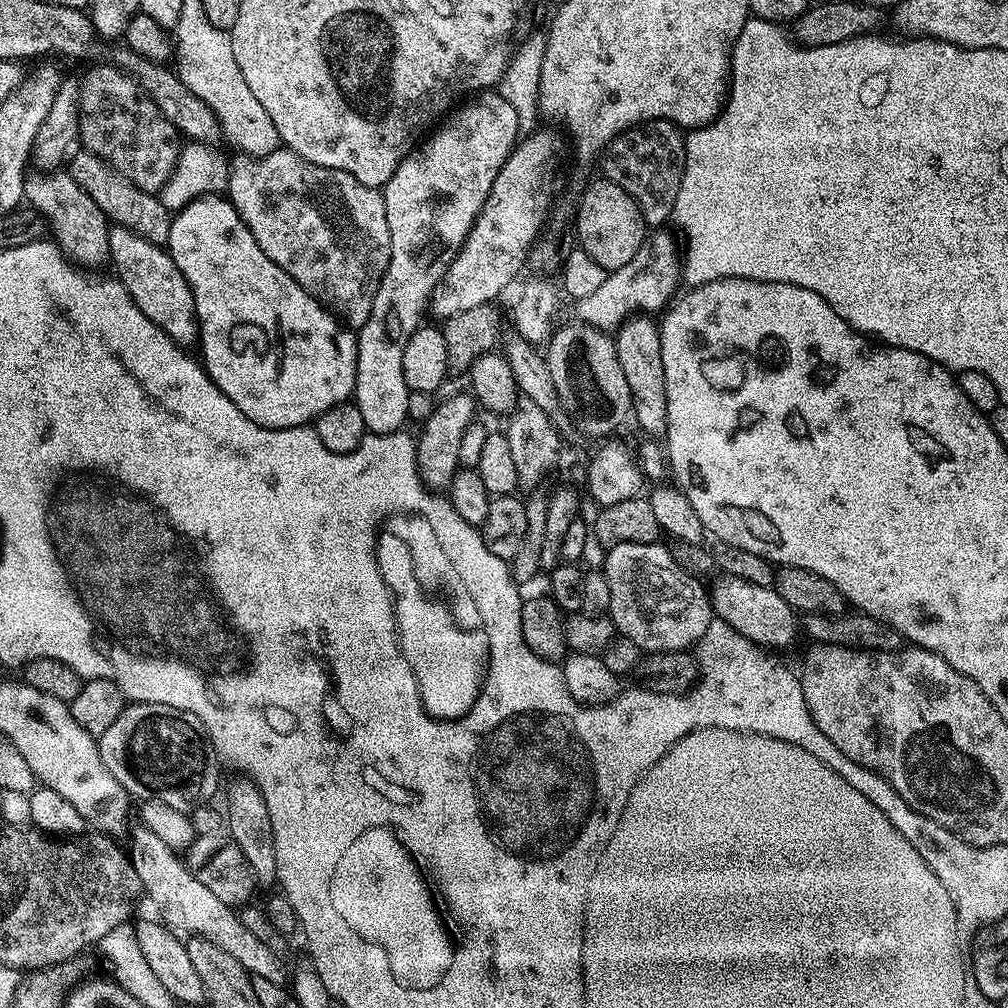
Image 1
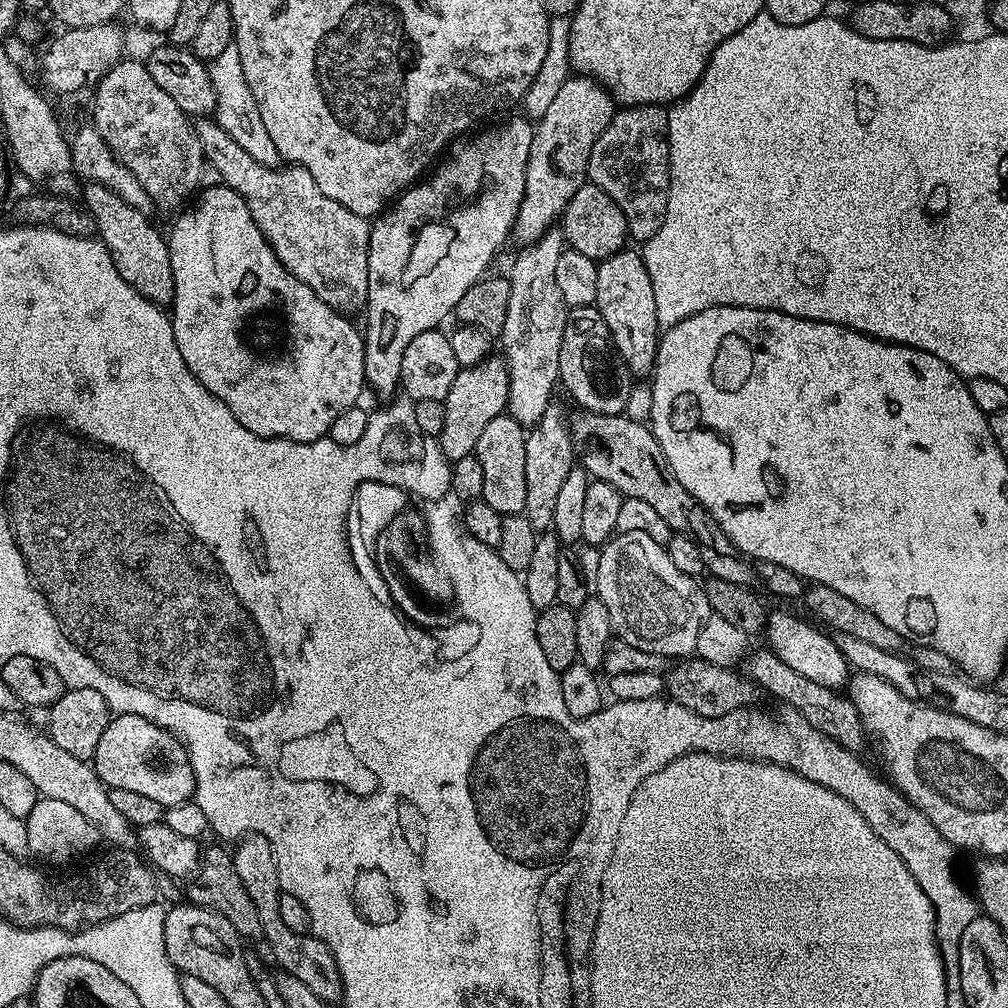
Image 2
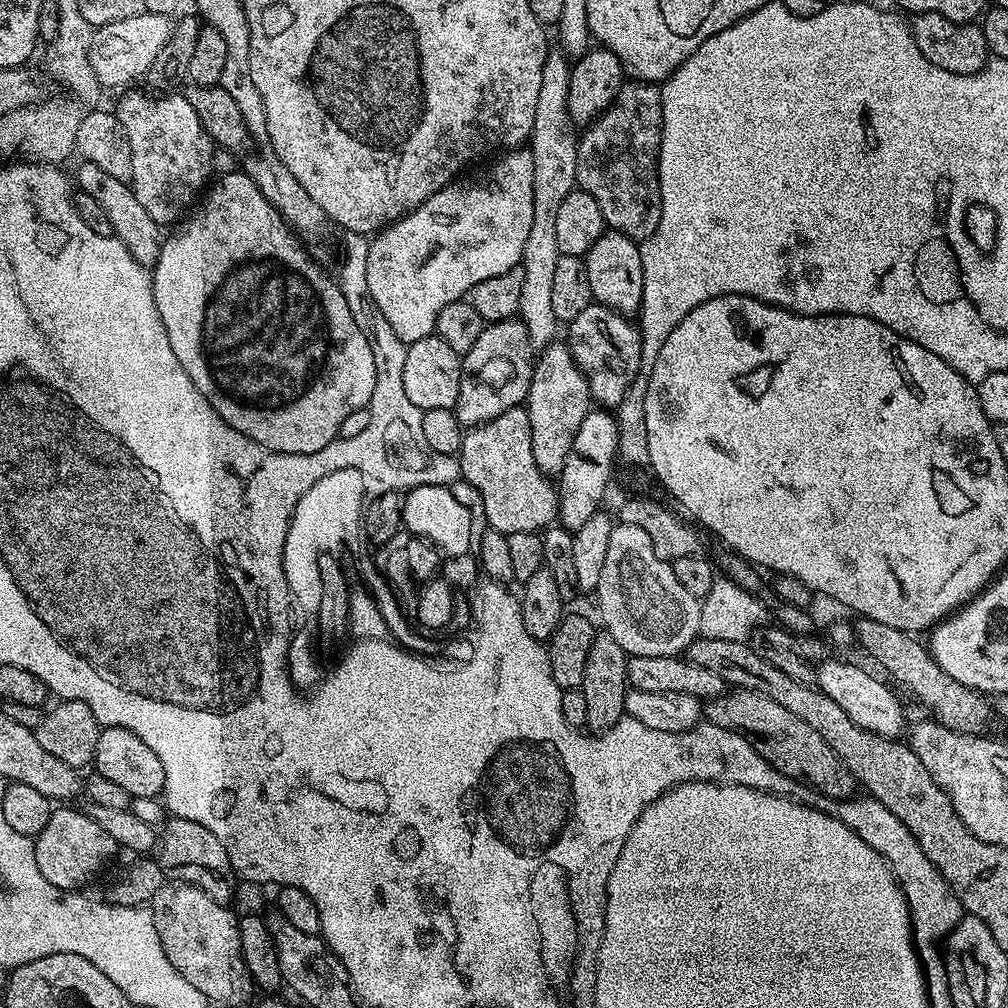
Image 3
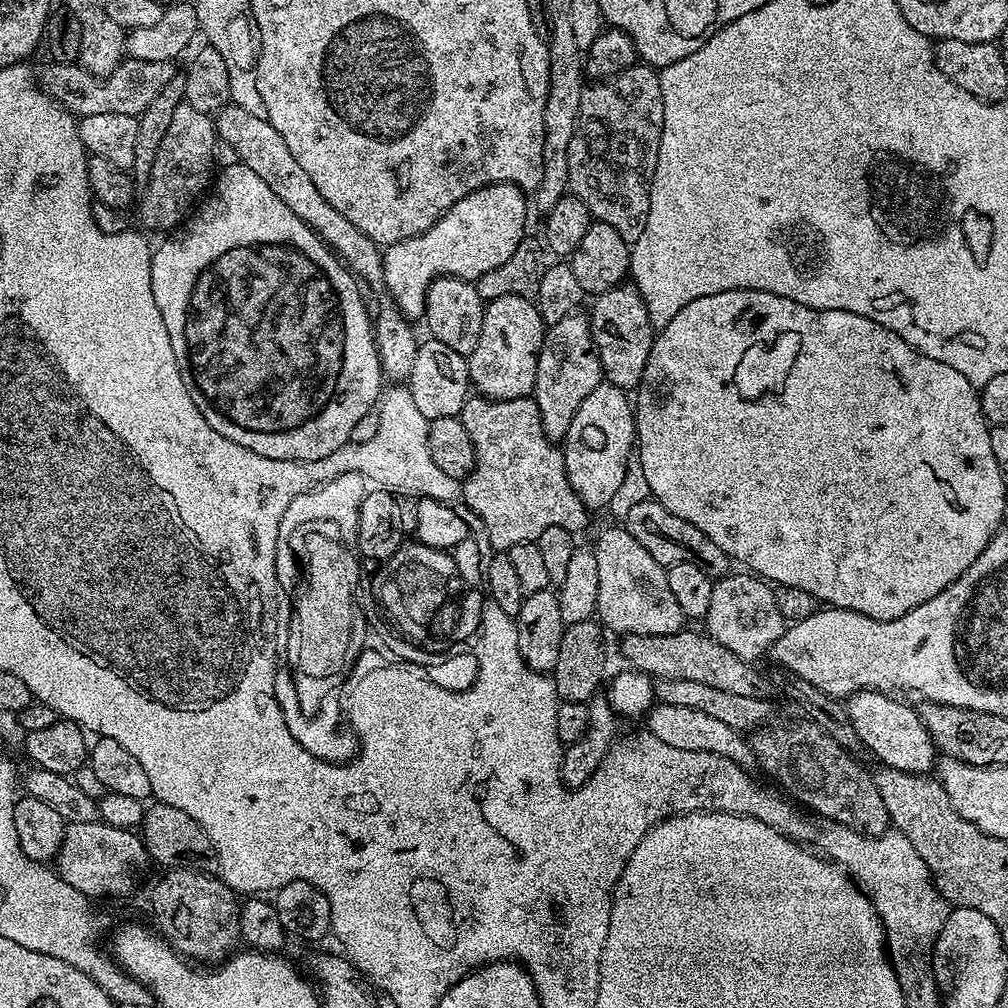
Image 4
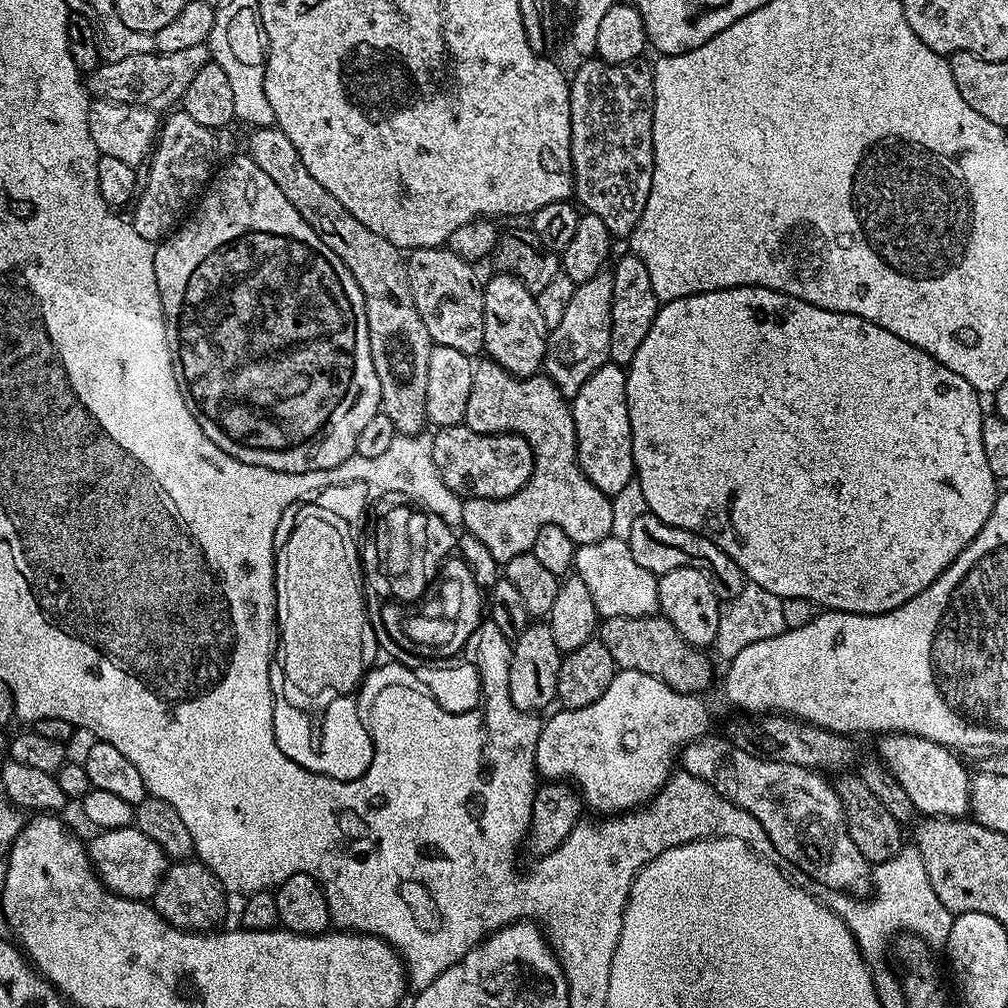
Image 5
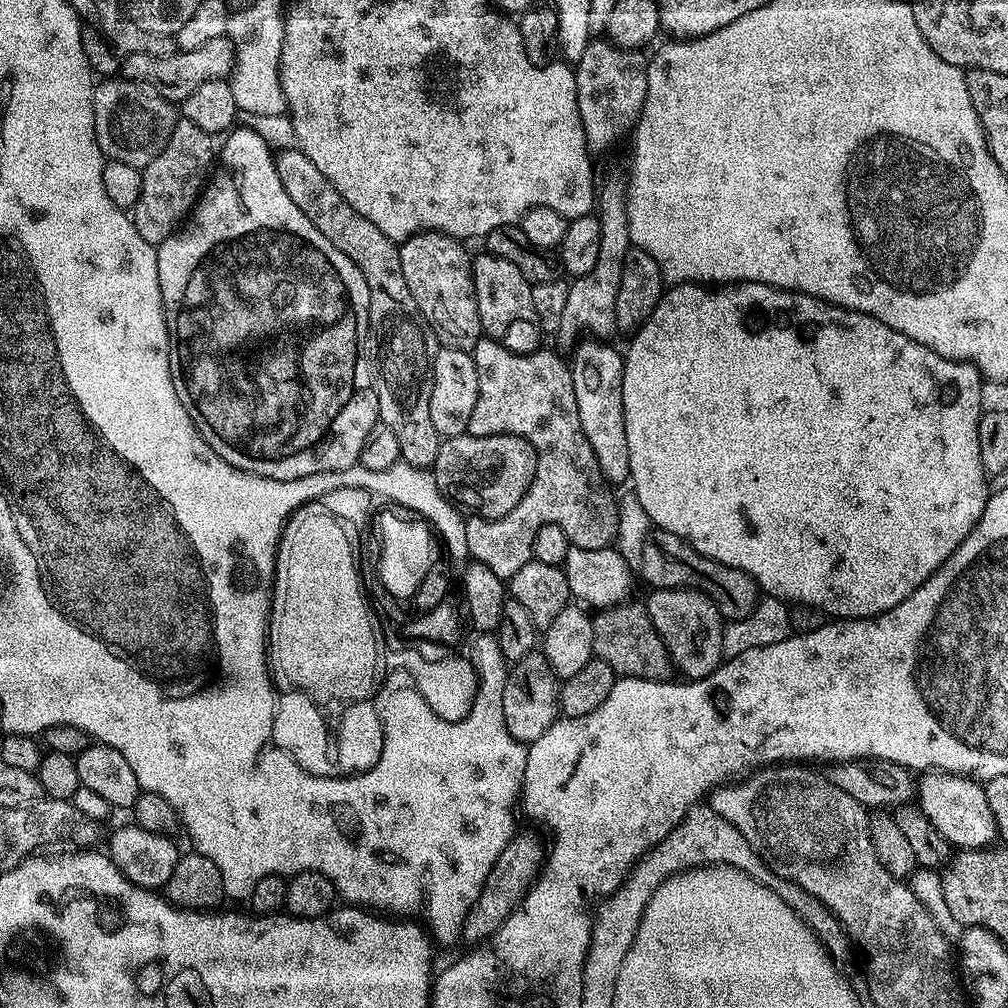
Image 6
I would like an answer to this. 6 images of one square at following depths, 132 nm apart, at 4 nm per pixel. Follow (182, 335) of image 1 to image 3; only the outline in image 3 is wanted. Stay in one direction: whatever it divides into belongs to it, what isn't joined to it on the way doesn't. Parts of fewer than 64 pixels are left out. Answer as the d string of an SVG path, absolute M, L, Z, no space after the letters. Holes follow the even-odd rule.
M80 162L77 165L76 176L74 172L75 187L77 184L76 188L80 192L92 195L102 204L103 210L106 210L106 215L110 218L110 226L113 227L112 235L122 242L122 246L126 246L126 250L130 250L130 254L139 264L155 265L162 243L162 228L154 222L154 218L150 218L150 214L146 214L146 209L139 204L138 198L134 198L131 183L113 178L106 170L93 164Z

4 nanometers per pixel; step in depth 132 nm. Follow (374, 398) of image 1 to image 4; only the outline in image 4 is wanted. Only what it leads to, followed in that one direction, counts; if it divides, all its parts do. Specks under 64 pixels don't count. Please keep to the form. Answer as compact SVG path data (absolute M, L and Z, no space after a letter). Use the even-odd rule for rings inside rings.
M488 184L454 202L430 230L387 245L382 252L383 287L392 295L391 303L409 321L416 322L424 315L428 287L439 276L457 276L475 282L486 270L502 266L526 236L524 223L528 220L530 204L524 199L525 193L515 184Z

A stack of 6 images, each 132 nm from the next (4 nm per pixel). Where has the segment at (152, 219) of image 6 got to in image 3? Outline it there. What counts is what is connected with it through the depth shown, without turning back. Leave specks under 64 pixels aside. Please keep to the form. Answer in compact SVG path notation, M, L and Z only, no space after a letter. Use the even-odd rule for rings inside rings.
M136 90L125 91L125 96L114 105L118 122L130 142L130 183L134 198L138 198L146 214L150 214L156 224L167 226L185 215L184 207L192 199L195 201L209 183L214 142L210 134L206 134L202 122L198 122L198 114L194 114L194 106L190 106L187 95L180 93L179 96L176 90L167 94L132 91Z

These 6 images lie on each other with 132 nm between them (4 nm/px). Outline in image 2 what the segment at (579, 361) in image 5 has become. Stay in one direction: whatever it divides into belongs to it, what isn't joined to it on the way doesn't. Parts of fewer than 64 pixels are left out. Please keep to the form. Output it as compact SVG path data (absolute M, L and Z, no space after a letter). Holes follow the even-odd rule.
M556 402L549 403L542 418L526 432L526 506L522 514L538 534L551 529L558 490L562 490L566 474L570 474L576 463L576 448L568 433L566 412Z

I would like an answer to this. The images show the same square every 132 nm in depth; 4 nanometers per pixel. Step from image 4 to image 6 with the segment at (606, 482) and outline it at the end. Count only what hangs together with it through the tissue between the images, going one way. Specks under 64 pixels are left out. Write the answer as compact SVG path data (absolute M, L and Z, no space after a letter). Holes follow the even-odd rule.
M588 338L585 344L575 345L576 353L570 356L570 367L574 378L574 398L578 398L578 418L582 418L582 430L586 434L586 442L594 449L594 458L598 458L598 466L602 470L609 485L617 486L630 477L630 446L626 442L626 422L622 406L622 374L624 358L621 349L611 348L608 342L600 338Z

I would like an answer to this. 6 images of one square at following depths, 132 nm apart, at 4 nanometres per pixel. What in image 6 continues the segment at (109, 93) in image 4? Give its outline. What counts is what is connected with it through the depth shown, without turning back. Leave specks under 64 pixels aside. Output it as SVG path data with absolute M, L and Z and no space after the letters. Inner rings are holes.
M219 36L206 42L206 46L198 46L198 50L190 50L189 52L177 50L172 56L151 56L145 52L127 54L122 60L122 76L126 80L154 84L167 100L182 102L190 94L194 94L194 90L198 90L198 86L202 86L202 82L231 77L232 69L235 66L235 44L227 36Z

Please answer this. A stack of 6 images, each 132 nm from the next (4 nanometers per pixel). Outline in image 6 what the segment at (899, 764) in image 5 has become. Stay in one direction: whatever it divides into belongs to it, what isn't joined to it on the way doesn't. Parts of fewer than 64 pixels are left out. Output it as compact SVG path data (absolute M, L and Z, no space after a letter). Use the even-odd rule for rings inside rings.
M935 770L921 775L918 780L918 807L926 814L926 818L930 818L934 830L938 830L938 834L942 834L942 838L946 838L949 844L957 849L987 848L997 839L998 831L994 820L994 810L990 810L990 802L986 802L984 784L975 778L954 776L950 772Z

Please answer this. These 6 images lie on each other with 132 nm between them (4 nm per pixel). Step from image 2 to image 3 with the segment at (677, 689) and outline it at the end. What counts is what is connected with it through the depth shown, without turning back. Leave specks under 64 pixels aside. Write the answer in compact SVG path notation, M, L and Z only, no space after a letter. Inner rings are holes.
M745 688L725 691L722 696L713 696L702 708L707 723L717 724L735 732L747 734L758 754L766 758L766 762L783 776L799 782L809 784L816 792L824 796L833 796L833 801L839 802L853 795L858 785L849 774L846 765L841 762L826 746L822 734L817 734L813 728L806 726L802 718L790 714L786 706L778 706L774 698L766 698L761 692L751 692Z

